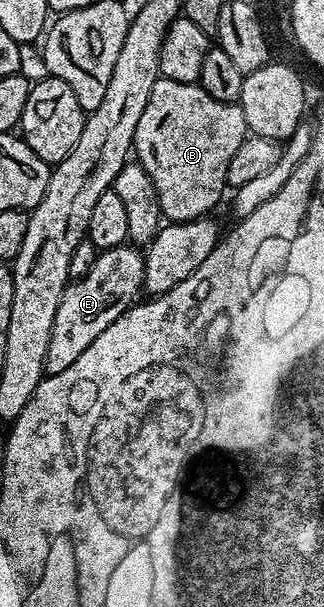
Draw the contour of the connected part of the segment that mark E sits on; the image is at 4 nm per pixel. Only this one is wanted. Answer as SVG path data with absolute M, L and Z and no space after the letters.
M127 242L118 244L113 249L100 251L86 274L72 279L68 283L67 287L63 289L61 302L57 306L57 318L53 318L53 330L49 334L49 350L45 350L44 373L58 374L66 367L73 366L73 362L77 362L77 358L81 358L81 354L85 354L85 350L89 350L93 338L97 338L97 334L101 334L101 330L105 330L110 324L117 322L117 318L121 318L121 314L136 303L140 297L139 292L141 294L141 287L144 285L143 258L144 253L138 247Z

